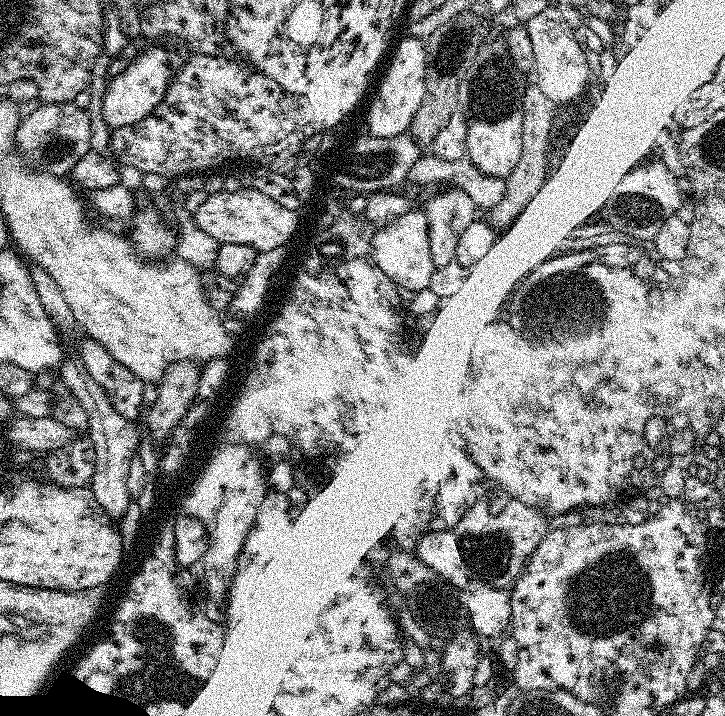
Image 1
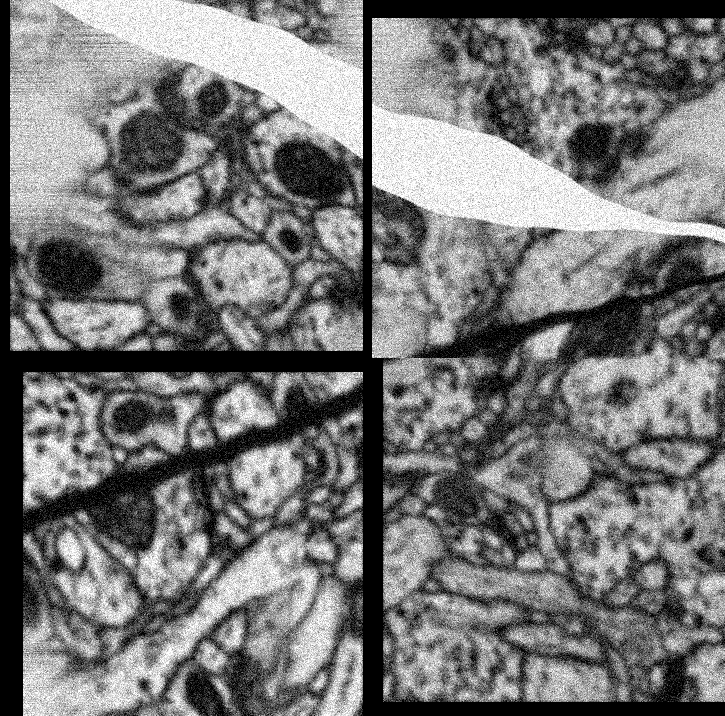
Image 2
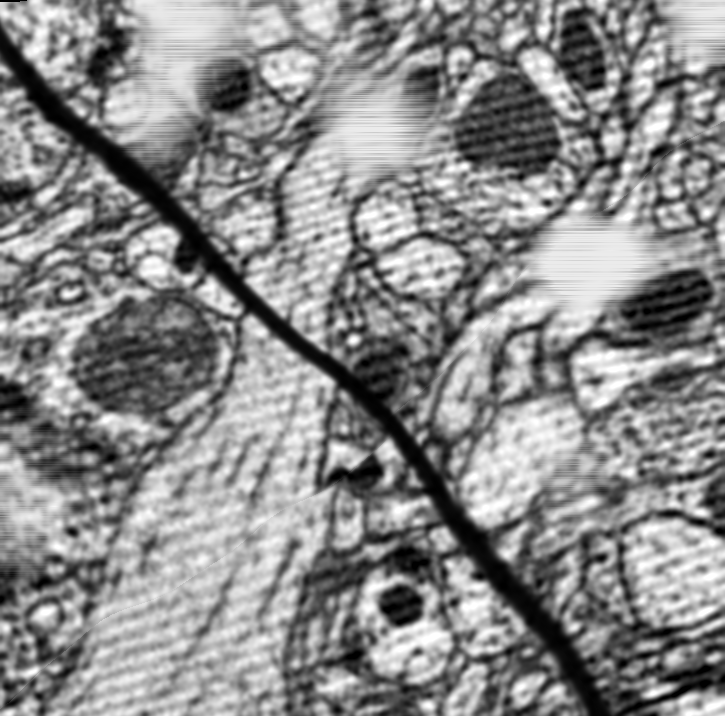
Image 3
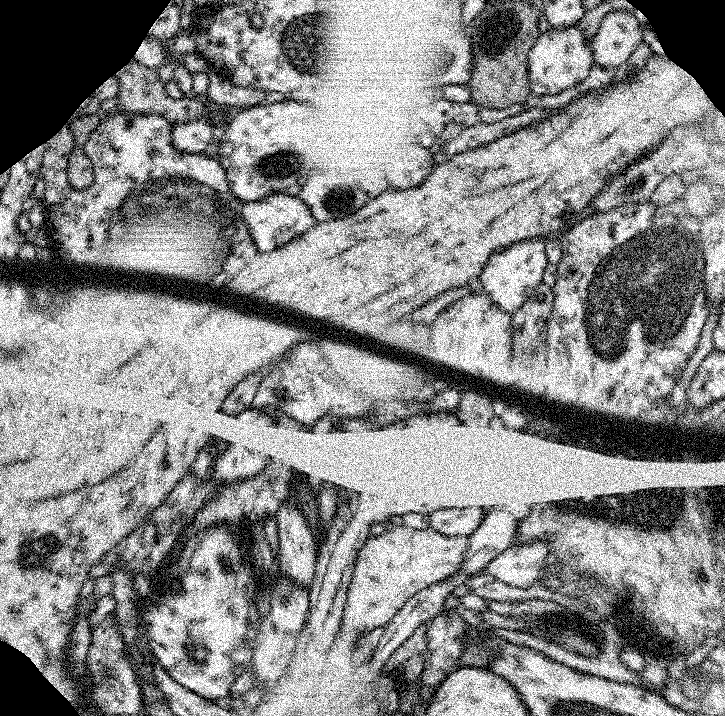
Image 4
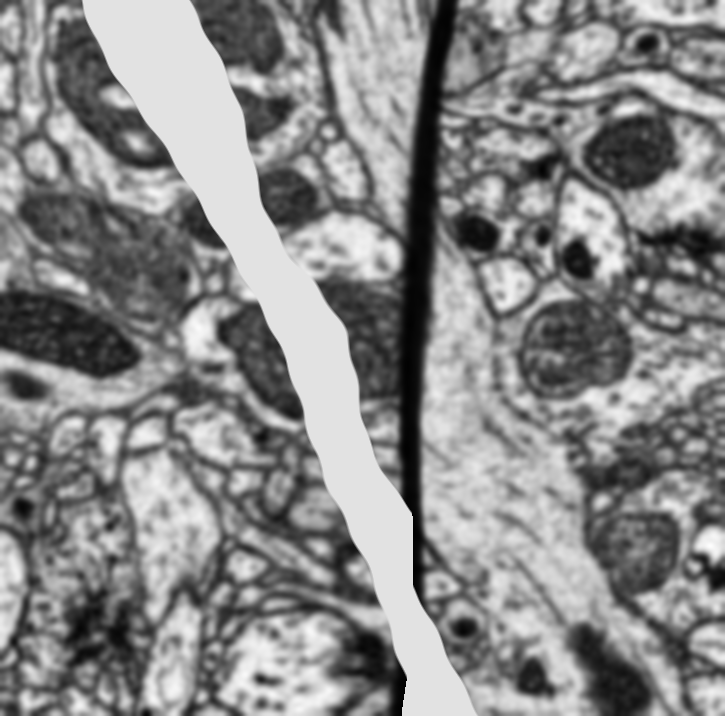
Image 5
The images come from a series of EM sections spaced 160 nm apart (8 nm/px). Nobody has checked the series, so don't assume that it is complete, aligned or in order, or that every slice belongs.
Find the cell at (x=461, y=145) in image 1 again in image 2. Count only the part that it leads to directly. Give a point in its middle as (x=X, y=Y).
(x=158, y=264)

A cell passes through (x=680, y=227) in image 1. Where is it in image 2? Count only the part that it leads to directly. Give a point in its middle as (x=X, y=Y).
(x=271, y=17)

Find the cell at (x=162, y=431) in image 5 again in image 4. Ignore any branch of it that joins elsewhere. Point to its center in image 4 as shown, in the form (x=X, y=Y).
(x=452, y=523)

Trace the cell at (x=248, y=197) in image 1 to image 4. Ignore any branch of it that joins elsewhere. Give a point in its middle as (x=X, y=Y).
(x=476, y=352)

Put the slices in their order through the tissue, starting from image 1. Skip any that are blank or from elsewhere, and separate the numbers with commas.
1, 2, 3, 4, 5

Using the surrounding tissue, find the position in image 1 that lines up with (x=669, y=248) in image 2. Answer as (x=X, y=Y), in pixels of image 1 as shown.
(x=550, y=696)

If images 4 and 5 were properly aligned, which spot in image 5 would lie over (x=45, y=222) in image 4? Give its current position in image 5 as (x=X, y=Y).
(x=702, y=396)

